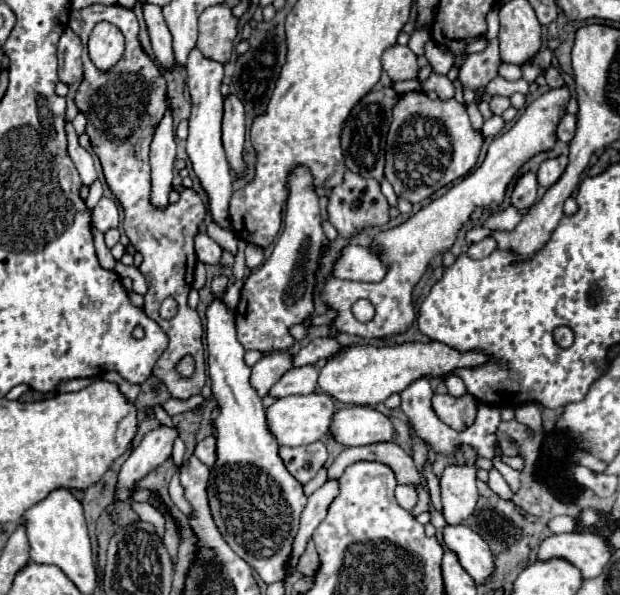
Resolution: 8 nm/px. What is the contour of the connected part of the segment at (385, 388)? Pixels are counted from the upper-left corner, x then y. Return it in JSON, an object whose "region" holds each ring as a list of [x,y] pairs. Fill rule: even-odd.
{"region":[[[406,342],[400,346],[352,346],[344,348],[340,354],[328,360],[328,364],[320,370],[318,392],[330,394],[332,398],[346,404],[360,406],[376,406],[384,402],[390,394],[406,390],[416,378],[446,378],[452,370],[460,366],[480,366],[484,362],[484,354],[476,354],[476,350],[468,350],[468,354],[460,354],[460,350],[452,350],[452,346],[444,346],[444,342]]]}

